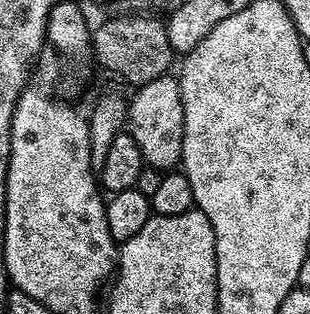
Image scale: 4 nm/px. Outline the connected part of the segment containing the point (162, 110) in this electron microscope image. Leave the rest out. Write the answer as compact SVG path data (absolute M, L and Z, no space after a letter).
M177 76L152 79L133 93L128 101L128 132L136 139L143 162L152 169L173 170L181 162L184 147L184 107Z

